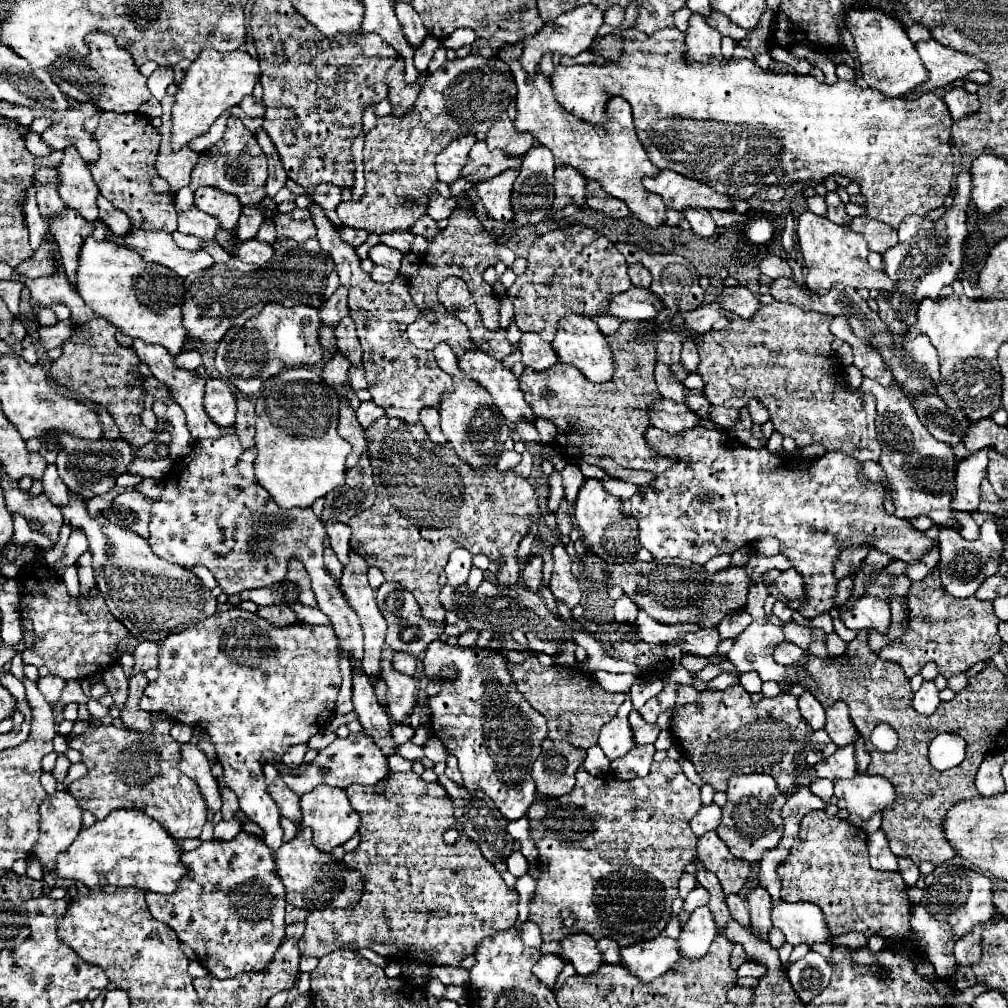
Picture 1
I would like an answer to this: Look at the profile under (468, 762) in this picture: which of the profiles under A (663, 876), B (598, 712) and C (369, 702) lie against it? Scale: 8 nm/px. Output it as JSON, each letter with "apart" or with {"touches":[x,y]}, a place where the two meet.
{"A":{"touches":[530,806]},"B":{"touches":[527,700]},"C":"apart"}

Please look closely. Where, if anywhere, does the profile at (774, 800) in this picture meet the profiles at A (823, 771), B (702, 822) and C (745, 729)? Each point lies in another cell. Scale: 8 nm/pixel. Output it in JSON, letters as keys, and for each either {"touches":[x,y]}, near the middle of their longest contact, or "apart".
{"A":"apart","B":{"touches":[720,819]},"C":{"touches":[757,773]}}

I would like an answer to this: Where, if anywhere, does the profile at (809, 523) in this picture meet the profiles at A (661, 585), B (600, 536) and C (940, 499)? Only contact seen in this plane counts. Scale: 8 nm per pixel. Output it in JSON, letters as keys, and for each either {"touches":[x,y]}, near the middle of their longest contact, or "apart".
{"A":{"touches":[680,559]},"B":{"touches":[636,523]},"C":{"touches":[901,517]}}

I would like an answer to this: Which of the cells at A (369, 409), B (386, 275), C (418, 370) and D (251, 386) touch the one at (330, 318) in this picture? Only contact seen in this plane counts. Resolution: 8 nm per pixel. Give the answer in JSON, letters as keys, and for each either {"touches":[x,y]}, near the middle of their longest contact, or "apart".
{"A":"apart","B":"apart","C":{"touches":[346,298]},"D":{"touches":[319,316]}}

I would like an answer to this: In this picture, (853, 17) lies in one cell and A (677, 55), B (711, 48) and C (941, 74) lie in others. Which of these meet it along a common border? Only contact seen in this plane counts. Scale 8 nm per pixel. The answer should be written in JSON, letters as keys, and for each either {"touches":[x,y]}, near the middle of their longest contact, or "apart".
{"A":{"touches":[886,94]},"B":"apart","C":{"touches":[921,64]}}

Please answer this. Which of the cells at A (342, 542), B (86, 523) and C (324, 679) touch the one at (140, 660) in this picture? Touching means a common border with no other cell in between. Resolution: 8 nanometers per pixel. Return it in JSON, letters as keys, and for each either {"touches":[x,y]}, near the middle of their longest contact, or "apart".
{"A":"apart","B":{"touches":[149,640]},"C":{"touches":[157,655]}}

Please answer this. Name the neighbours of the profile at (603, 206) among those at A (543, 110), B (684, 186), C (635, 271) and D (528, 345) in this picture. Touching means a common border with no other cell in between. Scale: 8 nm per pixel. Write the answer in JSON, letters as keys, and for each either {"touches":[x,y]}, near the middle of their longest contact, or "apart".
{"A":{"touches":[610,194]},"B":"apart","C":"apart","D":"apart"}

